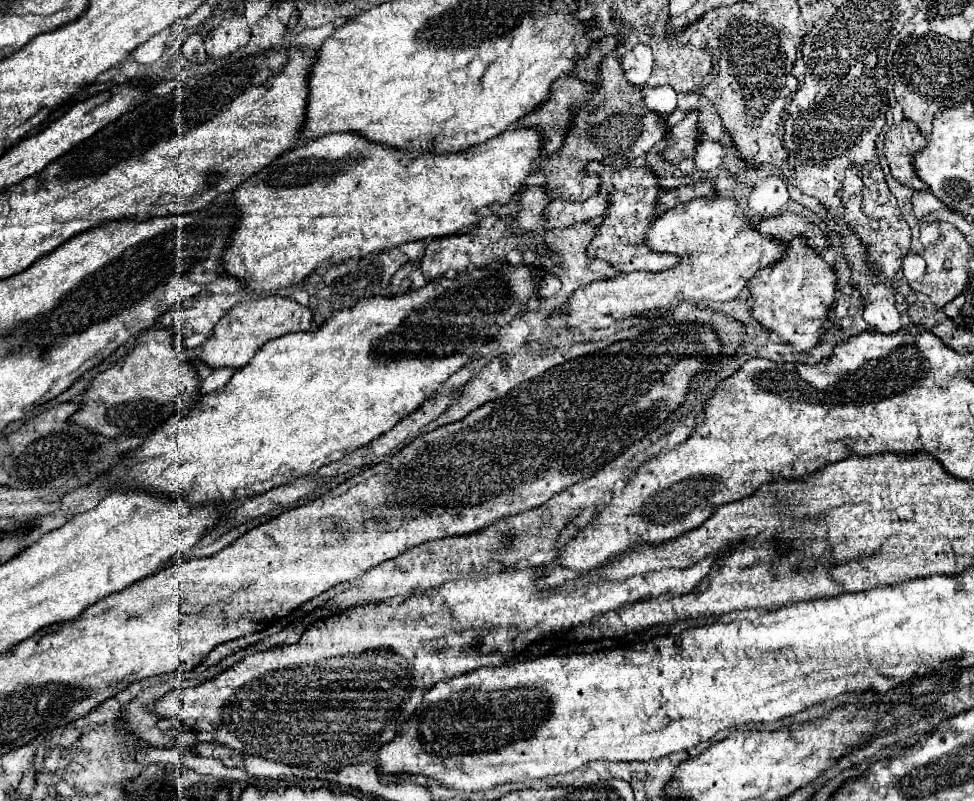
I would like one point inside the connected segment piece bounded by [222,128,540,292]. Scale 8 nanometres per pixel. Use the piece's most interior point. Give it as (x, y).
(340, 196)

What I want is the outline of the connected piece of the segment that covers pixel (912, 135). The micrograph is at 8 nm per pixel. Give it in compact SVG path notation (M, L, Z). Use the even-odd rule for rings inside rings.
M904 120L900 126L892 126L886 132L886 142L884 142L884 152L886 152L892 176L900 184L910 186L914 190L924 190L924 192L928 192L928 186L916 176L912 160L916 152L924 150L926 144L928 144L926 138L910 120Z

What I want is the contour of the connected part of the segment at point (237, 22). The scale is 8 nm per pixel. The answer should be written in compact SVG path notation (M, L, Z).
M234 14L232 18L224 18L216 28L212 28L206 34L204 38L206 54L210 58L222 58L246 46L248 40L250 40L250 26L244 14Z

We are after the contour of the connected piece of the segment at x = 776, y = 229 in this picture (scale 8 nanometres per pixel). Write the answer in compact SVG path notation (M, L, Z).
M784 212L780 216L772 216L772 218L766 218L762 220L758 226L756 226L764 236L772 236L772 238L778 238L778 240L794 240L794 238L804 238L808 240L808 244L820 252L820 250L826 250L830 248L830 240L828 236L816 226L812 224L808 218L804 216L798 216L798 214L792 214L792 212Z

